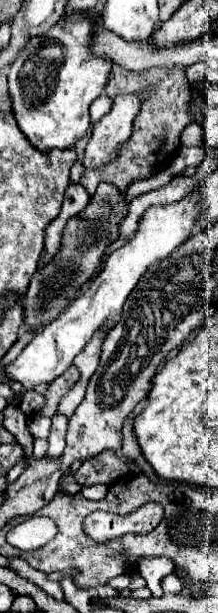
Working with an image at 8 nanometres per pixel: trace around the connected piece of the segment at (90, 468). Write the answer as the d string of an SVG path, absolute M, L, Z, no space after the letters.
M105 451L93 459L83 461L83 465L75 473L75 481L81 487L97 485L97 483L111 485L125 475L127 475L127 465L119 457L115 457L115 453Z

